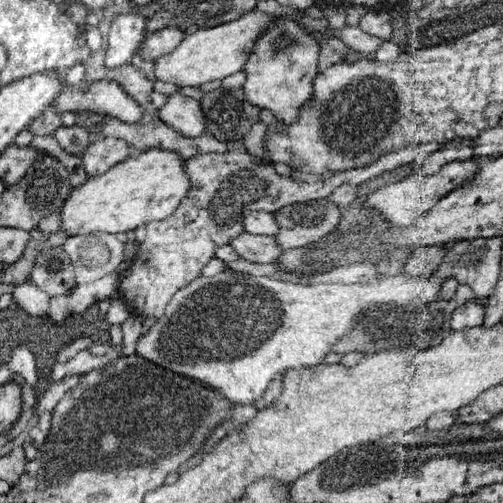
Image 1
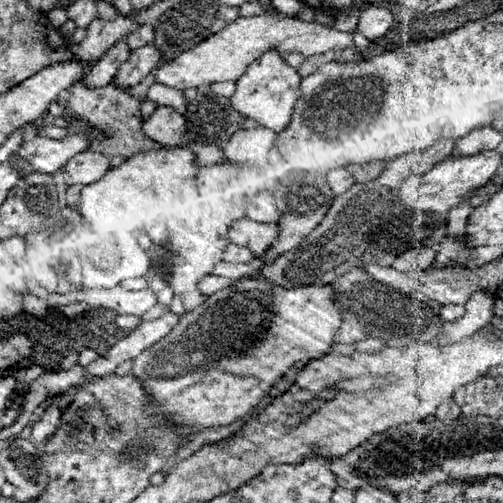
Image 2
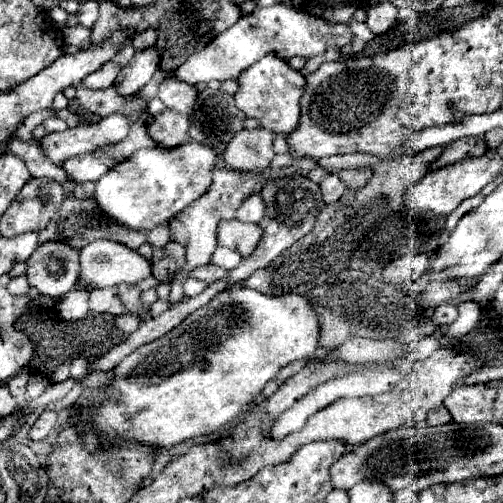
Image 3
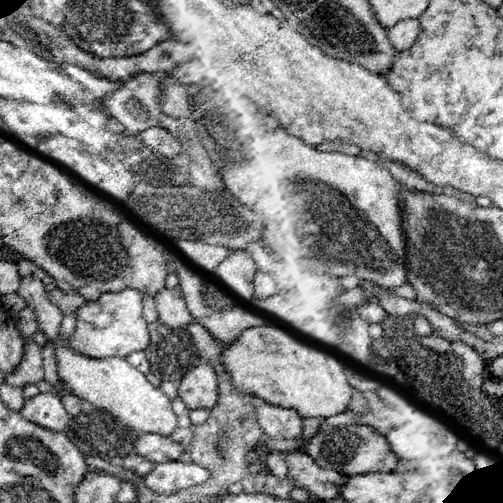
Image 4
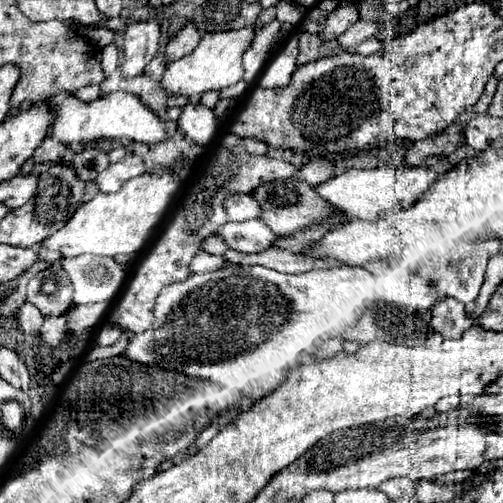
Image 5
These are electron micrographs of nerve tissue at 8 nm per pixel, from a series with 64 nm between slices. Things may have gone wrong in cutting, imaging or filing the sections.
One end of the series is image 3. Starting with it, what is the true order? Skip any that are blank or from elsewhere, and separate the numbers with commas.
3, 2, 4, 1, 5

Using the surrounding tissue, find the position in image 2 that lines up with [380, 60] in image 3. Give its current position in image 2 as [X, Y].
[373, 63]

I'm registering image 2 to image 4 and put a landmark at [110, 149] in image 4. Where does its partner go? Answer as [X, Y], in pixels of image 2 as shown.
[440, 210]

